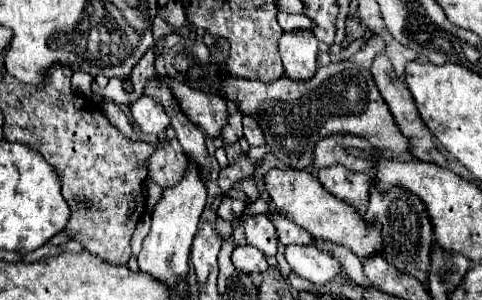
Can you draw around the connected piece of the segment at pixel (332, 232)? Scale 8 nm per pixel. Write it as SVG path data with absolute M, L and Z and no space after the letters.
M272 168L264 176L264 188L270 194L274 210L278 210L278 214L282 216L288 216L288 220L296 222L300 228L308 230L314 238L346 246L358 258L368 258L382 250L382 238L378 228L366 228L360 214L352 206L342 204L342 200L336 200L328 190L324 190L318 178L312 176L308 170Z

